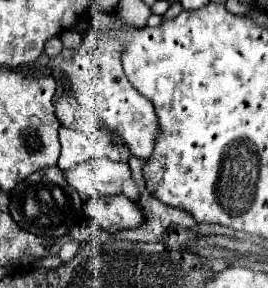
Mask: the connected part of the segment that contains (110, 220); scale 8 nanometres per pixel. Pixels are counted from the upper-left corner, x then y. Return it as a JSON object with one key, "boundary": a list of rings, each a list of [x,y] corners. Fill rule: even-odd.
{"boundary":[[[96,196],[84,206],[86,212],[106,230],[134,230],[144,224],[144,216],[138,204],[130,202],[126,196]]]}

